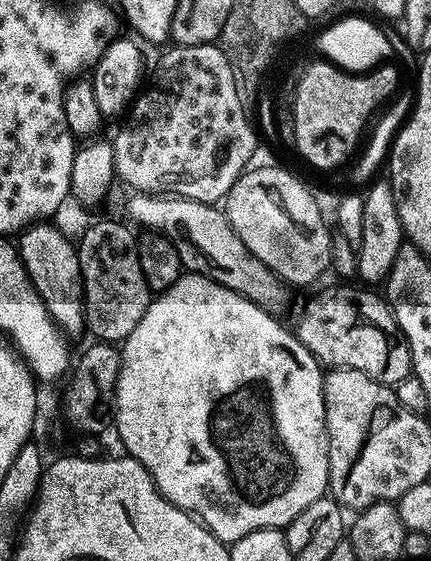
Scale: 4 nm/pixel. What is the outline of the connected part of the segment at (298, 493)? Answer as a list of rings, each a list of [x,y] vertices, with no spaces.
[[[184,273],[165,291],[159,292],[149,302],[142,321],[134,325],[130,334],[122,340],[120,372],[114,384],[116,391],[116,431],[124,442],[129,456],[137,459],[150,473],[156,487],[175,507],[200,520],[221,543],[237,543],[255,531],[284,529],[314,501],[325,498],[328,491],[328,430],[324,420],[324,375],[316,356],[311,355],[291,330],[279,323],[275,314],[269,313],[257,303],[226,289],[221,283],[199,273]]]

